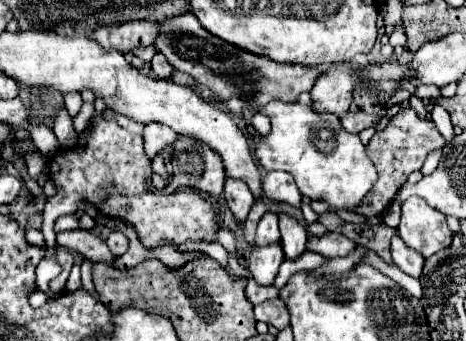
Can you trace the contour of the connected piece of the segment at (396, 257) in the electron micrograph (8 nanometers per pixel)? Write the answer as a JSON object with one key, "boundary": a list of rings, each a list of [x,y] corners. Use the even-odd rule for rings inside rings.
{"boundary":[[[393,237],[391,241],[391,255],[393,255],[393,263],[407,275],[419,279],[421,275],[421,269],[423,269],[423,261],[425,257],[421,257],[421,253],[413,251],[411,247],[407,247],[401,237]]]}

